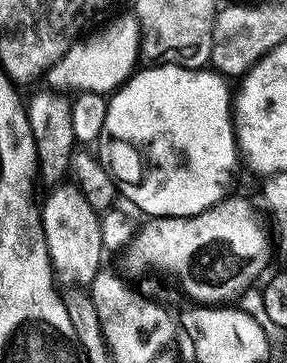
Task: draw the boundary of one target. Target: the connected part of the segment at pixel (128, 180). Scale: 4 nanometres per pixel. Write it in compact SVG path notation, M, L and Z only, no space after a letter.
M179 64L143 67L108 99L105 126L97 141L98 155L115 177L122 199L124 196L148 212L148 217L196 216L228 195L231 171L237 161L228 81L214 70L182 68Z

